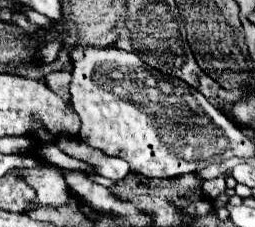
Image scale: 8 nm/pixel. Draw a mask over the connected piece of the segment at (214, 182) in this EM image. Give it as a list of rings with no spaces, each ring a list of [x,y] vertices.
[[[231,170],[225,172],[218,178],[204,181],[202,191],[209,199],[214,200],[226,190],[226,177],[231,175]]]

